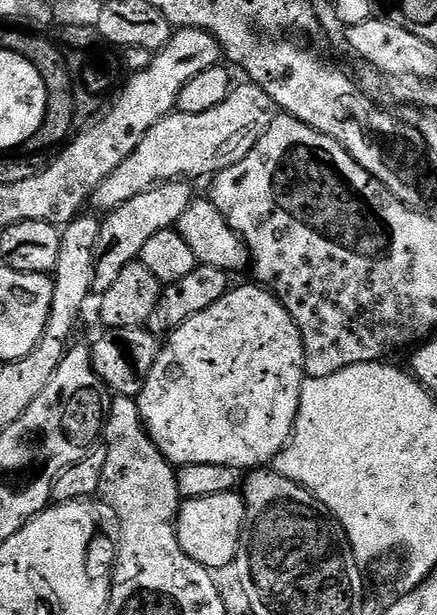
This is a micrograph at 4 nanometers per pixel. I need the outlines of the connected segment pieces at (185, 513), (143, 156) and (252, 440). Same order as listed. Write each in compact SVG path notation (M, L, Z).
M239 491L183 501L176 519L181 550L209 570L235 565L244 530L244 497Z
M251 82L243 83L237 83L226 102L218 102L218 106L206 110L206 114L186 114L176 110L155 124L146 138L138 142L134 154L130 154L130 158L126 158L126 162L122 162L98 190L94 190L91 207L96 207L97 213L107 214L122 206L122 202L130 202L130 198L138 198L138 194L148 192L158 184L192 178L188 176L211 178L242 162L242 158L258 146L262 134L266 134L278 115L277 106L266 90Z
M249 282L249 284L242 285L241 288L229 287L228 293L222 298L218 298L218 302L214 302L214 306L210 306L210 310L202 310L202 314L194 314L194 318L190 318L190 322L182 322L182 326L178 326L178 330L174 330L171 336L163 341L158 358L154 362L154 370L150 370L150 378L138 398L138 403L144 425L154 446L158 446L158 450L174 466L201 464L202 466L230 466L237 470L260 470L271 465L278 453L292 439L305 379L304 343L294 318L290 318L290 314L284 309L279 298L273 296L267 288Z

